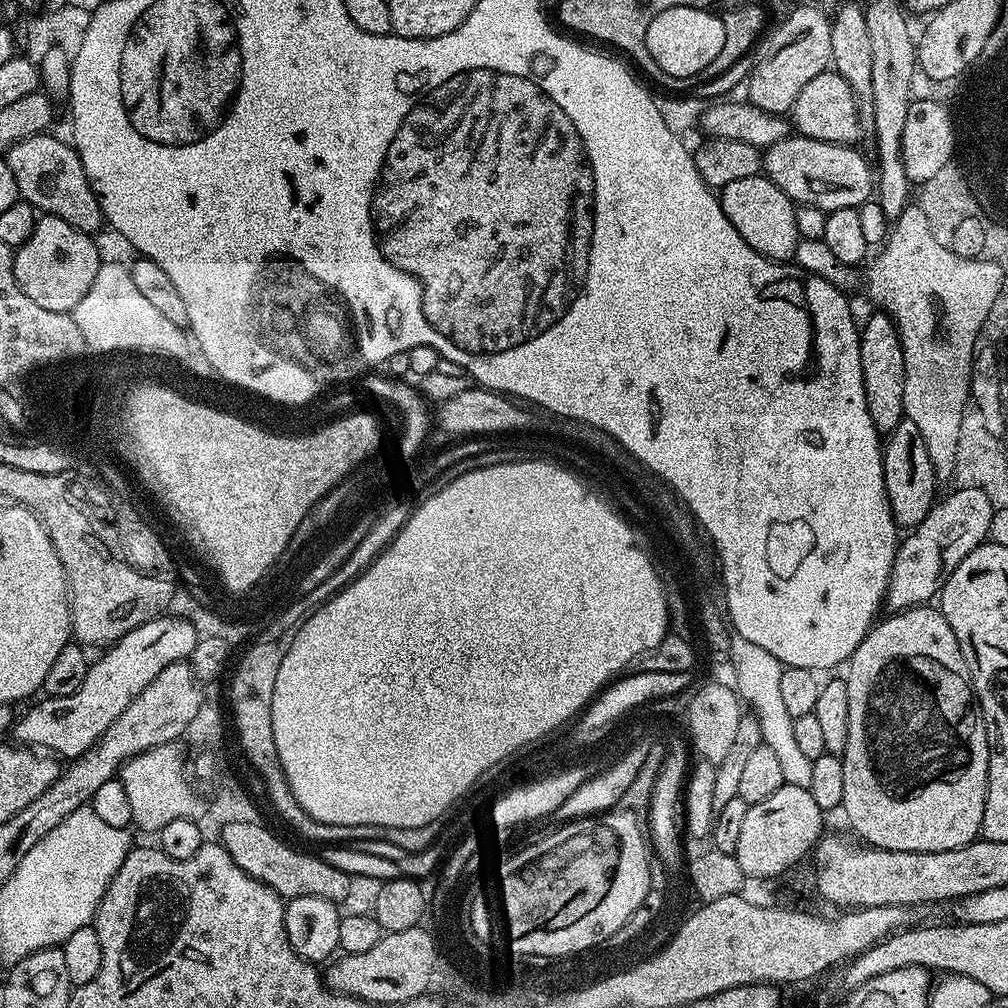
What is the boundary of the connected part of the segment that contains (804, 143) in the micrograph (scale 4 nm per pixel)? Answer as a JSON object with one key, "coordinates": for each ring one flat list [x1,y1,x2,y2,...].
{"coordinates":[[789,134,783,140,774,142,770,147,763,149,762,152,762,172,767,176,786,198,790,198,792,203,799,206,814,206,822,211,829,213,843,208,859,208,866,203,874,192,874,168,868,160,859,152,859,147,846,144,831,144,822,142,814,138,806,138,799,134]]}

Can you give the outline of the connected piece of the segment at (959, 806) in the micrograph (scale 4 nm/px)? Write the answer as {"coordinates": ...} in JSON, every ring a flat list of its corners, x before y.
{"coordinates":[[917,606,905,608,892,614,889,620,882,620,865,634,863,642,856,647,852,657,846,661,846,669,848,668,846,679,848,682,848,693,850,694,850,734,846,734,846,750,842,757,844,762,842,766,842,798,844,799,842,813,844,812,845,818,848,819,849,826,861,836,859,839,865,845,873,848,902,850,903,852,945,852,946,850,961,848,972,843,973,840,980,836,982,814,984,813,984,803,986,802,986,790,988,789,988,732,984,729,984,717,980,715,980,710,972,691,972,676,968,673,966,658,962,658,962,650,958,646,958,638,954,638,954,630,950,630,950,622,946,622,946,618,940,613,939,607]]}

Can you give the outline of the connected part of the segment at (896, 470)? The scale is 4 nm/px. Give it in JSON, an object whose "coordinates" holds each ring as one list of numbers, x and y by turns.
{"coordinates":[[905,418,894,426,892,432,887,433,882,451,884,481,892,516,901,529,911,530,922,522,922,518,926,518,926,514,930,514,933,504,938,499,938,493,936,493,938,481,934,466,930,462,930,450,926,450,926,438,922,438,914,422]]}

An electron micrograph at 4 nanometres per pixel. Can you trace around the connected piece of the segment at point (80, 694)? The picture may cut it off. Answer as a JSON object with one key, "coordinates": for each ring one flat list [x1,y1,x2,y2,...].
{"coordinates":[[161,614,155,620,130,630,107,650,101,651,97,660,95,657,89,663,86,678,76,693,41,699,41,704,34,705,21,720,19,717,14,724,15,739,60,758,81,756,100,739,114,718,118,718,118,714,122,714,122,710,126,710,126,706,130,706,130,702,134,702,134,698,138,698,138,694,142,694,162,670,166,670,166,666,191,657,197,639,191,622,177,614]]}

